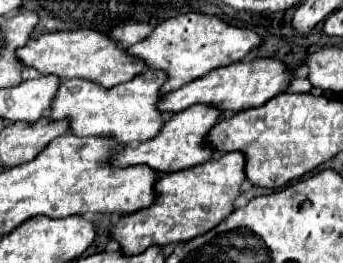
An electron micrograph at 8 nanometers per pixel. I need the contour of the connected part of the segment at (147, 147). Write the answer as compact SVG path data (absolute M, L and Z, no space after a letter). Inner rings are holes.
M190 106L188 110L182 110L180 114L174 114L162 128L162 132L146 142L140 142L140 146L126 146L120 150L120 154L114 156L116 166L134 166L134 164L148 164L150 168L168 174L168 172L178 172L186 170L192 166L198 166L200 162L208 162L214 154L216 148L208 142L208 134L216 122L220 122L224 114L220 110L212 110L210 106Z

